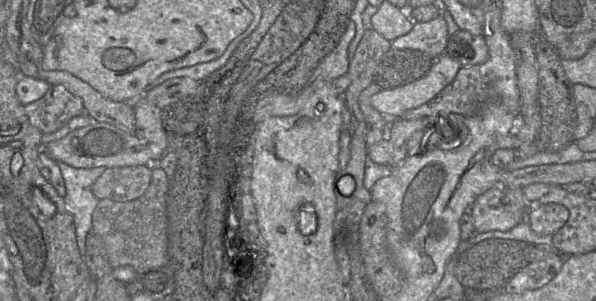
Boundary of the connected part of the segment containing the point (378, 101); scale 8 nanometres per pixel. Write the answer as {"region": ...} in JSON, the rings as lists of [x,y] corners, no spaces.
{"region":[[[443,53],[422,78],[405,86],[381,90],[371,97],[372,107],[389,119],[399,119],[411,109],[436,97],[456,77],[462,65]]]}

